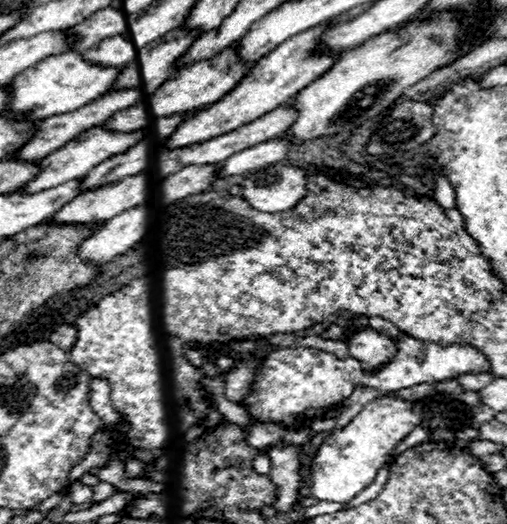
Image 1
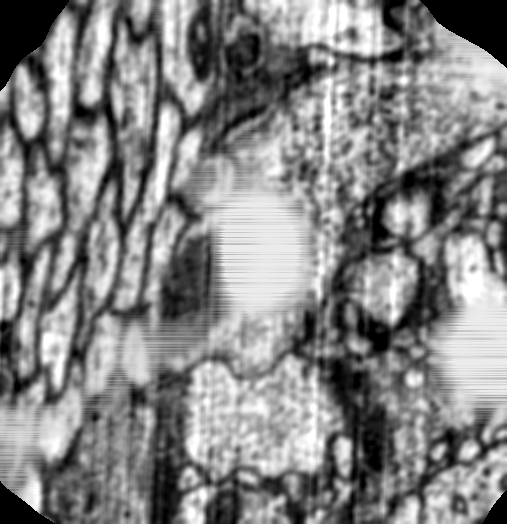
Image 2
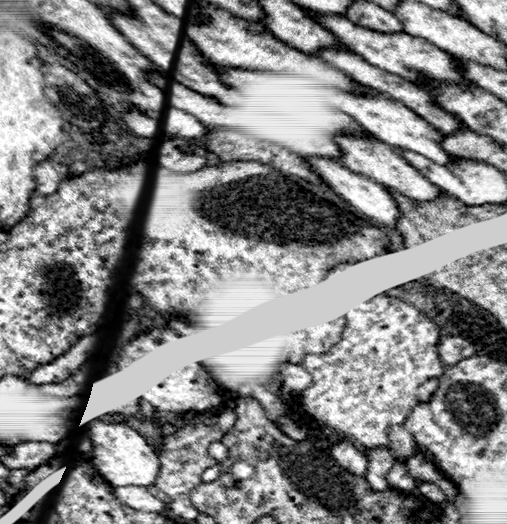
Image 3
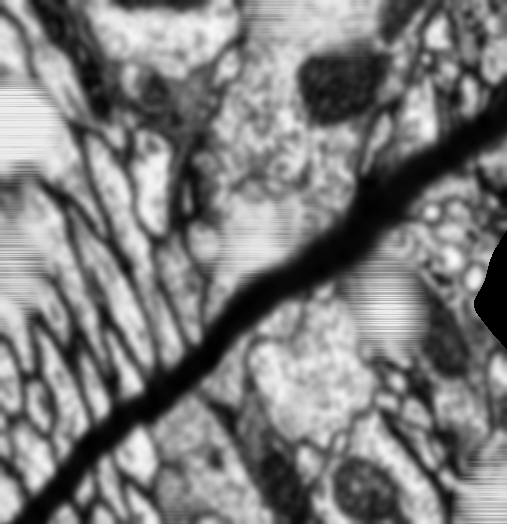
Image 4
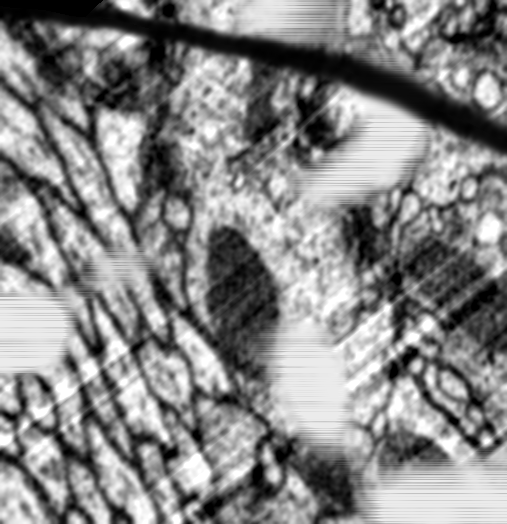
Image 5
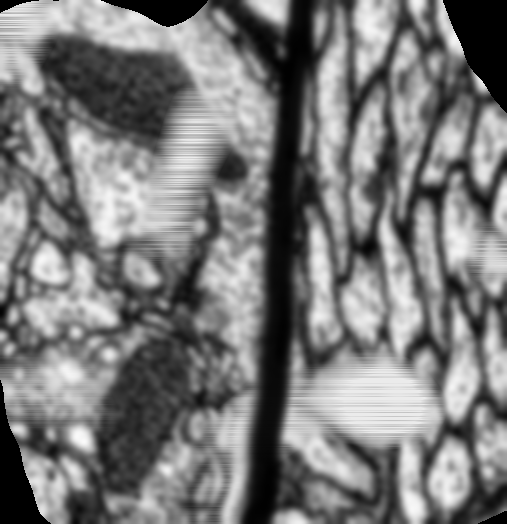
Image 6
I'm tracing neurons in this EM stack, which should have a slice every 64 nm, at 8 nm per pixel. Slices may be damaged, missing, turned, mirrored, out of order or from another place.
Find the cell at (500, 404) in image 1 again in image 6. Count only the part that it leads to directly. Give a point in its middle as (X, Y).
(32, 84)

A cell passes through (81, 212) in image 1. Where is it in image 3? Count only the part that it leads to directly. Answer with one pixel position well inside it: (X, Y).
(378, 162)

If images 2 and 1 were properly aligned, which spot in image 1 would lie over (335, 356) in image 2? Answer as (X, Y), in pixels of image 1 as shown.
(204, 387)

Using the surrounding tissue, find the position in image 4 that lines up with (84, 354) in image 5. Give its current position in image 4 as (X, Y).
(88, 363)

